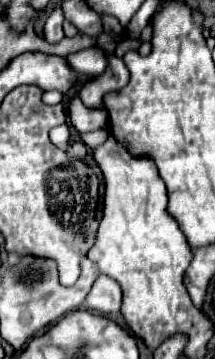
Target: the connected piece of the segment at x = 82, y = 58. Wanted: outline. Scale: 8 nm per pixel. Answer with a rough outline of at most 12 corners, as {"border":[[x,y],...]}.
{"border":[[99,47],[65,59],[81,75],[99,75],[107,59]]}

